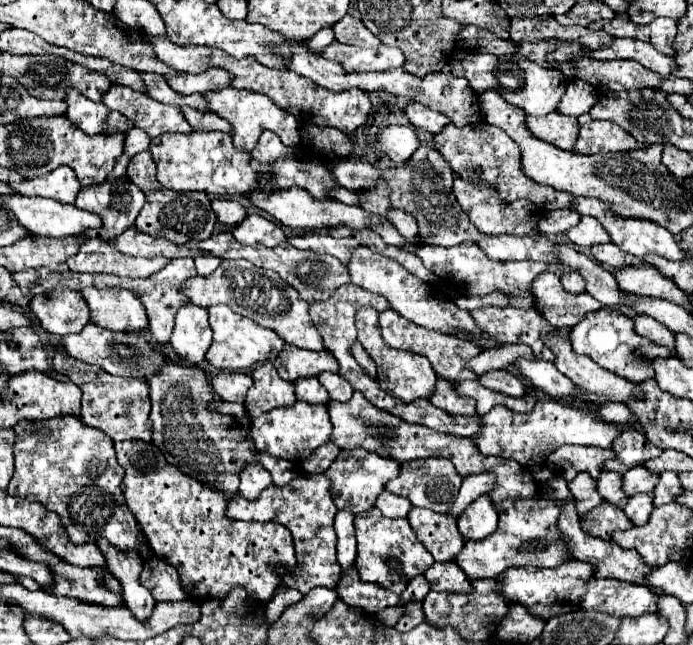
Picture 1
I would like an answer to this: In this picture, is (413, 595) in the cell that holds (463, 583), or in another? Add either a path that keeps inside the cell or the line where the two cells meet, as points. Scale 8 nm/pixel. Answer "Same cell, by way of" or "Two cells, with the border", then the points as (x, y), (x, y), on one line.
Two cells, with the border (422, 575), (427, 579), (428, 585), (430, 585), (431, 590)

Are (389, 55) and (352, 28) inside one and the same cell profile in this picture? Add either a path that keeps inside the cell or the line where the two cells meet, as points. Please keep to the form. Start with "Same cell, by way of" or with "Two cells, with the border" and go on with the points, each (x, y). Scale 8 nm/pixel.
Two cells, with the border (335, 40), (338, 40), (343, 44), (349, 44), (350, 46), (356, 46), (358, 48), (366, 49), (377, 49), (382, 43)

